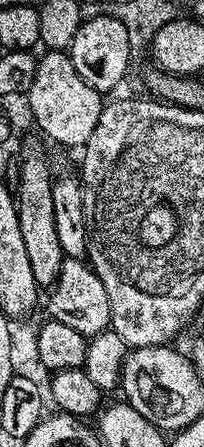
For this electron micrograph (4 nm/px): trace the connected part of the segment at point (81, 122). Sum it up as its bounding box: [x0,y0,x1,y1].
[29,51,105,148]

